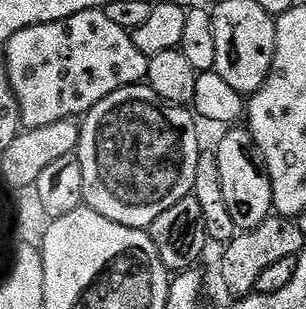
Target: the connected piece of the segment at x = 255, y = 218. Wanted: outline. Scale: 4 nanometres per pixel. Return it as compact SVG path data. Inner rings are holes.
M230 127L223 133L226 134L218 141L216 156L220 167L220 187L224 187L224 203L228 203L228 211L231 212L232 221L236 223L239 231L255 229L260 227L260 223L264 223L264 219L268 219L274 213L272 183L270 177L266 174L263 162L259 160L258 145L254 141L249 128Z

